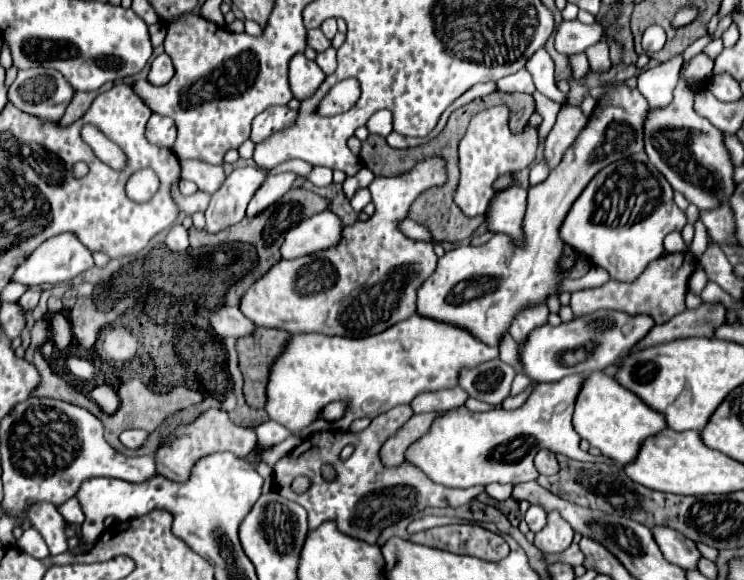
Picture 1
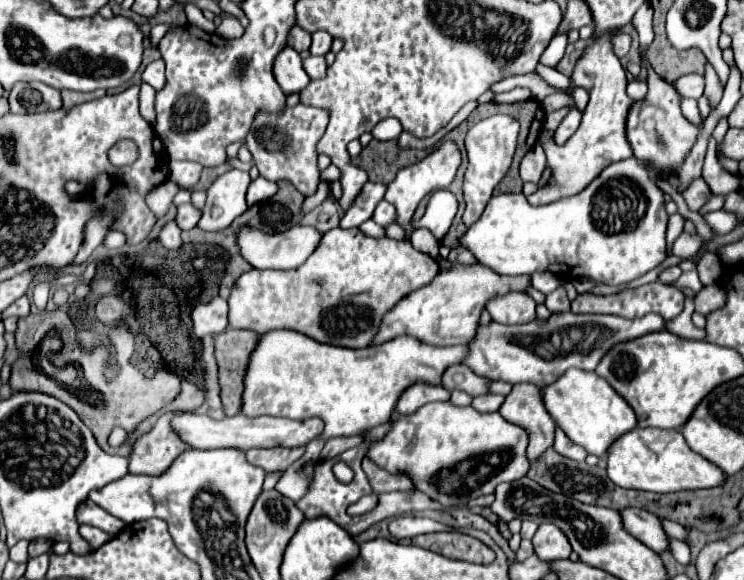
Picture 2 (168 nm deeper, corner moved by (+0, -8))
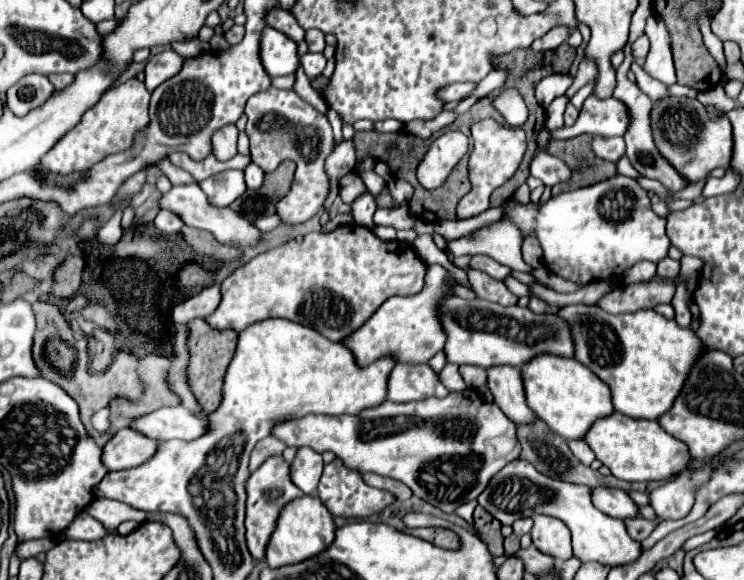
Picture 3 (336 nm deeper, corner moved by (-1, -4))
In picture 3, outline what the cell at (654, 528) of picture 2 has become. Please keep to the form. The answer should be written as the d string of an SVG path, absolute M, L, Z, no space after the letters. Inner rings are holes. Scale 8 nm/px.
M610 486L590 488L590 496L594 500L594 506L598 510L602 510L604 514L608 514L608 516L614 516L614 518L620 518L620 520L638 516L636 504L620 488L610 488Z

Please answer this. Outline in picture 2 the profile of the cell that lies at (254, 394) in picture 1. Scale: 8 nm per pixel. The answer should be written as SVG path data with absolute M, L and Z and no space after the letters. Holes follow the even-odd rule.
M231 330L215 336L215 356L219 362L221 400L227 416L241 412L241 392L245 368L261 334L253 330Z

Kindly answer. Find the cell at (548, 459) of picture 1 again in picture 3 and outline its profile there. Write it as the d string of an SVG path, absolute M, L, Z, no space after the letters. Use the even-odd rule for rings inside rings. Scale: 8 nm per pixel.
M506 364L502 368L488 368L486 374L488 388L494 394L494 402L502 408L502 412L516 424L530 424L536 416L526 406L520 368L510 368Z

